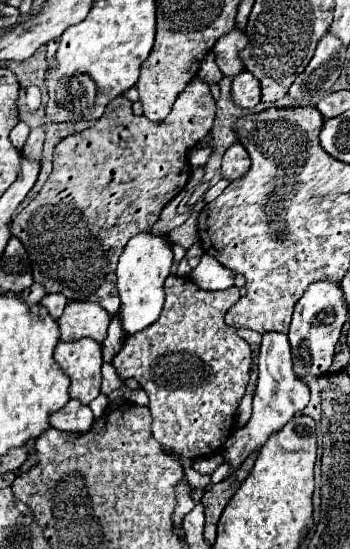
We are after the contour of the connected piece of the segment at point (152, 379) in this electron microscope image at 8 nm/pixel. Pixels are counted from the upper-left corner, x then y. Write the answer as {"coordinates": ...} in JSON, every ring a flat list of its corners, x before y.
{"coordinates":[[169,275,165,281,165,295,167,299,157,323,137,335,125,337,121,351,113,359,113,367,123,381,137,379,141,387,145,387,145,393,149,395,149,411,153,417,151,429,155,439,193,461,223,451,223,443,231,435,237,407,249,381,251,347,233,327,225,323,225,313,239,301,239,287,231,287,227,291,203,291,189,277]]}

